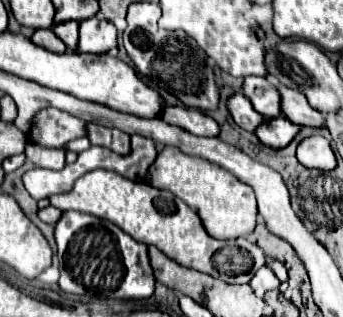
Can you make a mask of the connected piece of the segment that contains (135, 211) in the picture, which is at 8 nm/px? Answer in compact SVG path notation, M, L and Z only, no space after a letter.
M97 169L85 173L75 181L71 193L53 195L49 197L49 201L53 207L61 211L73 209L87 215L95 215L99 219L107 219L117 227L121 227L135 241L157 247L179 265L207 273L225 283L249 283L257 273L257 269L265 265L263 251L255 243L249 243L245 237L229 239L229 241L213 239L205 231L197 213L187 203L177 199L173 193L155 189L143 181L125 179L115 171Z

